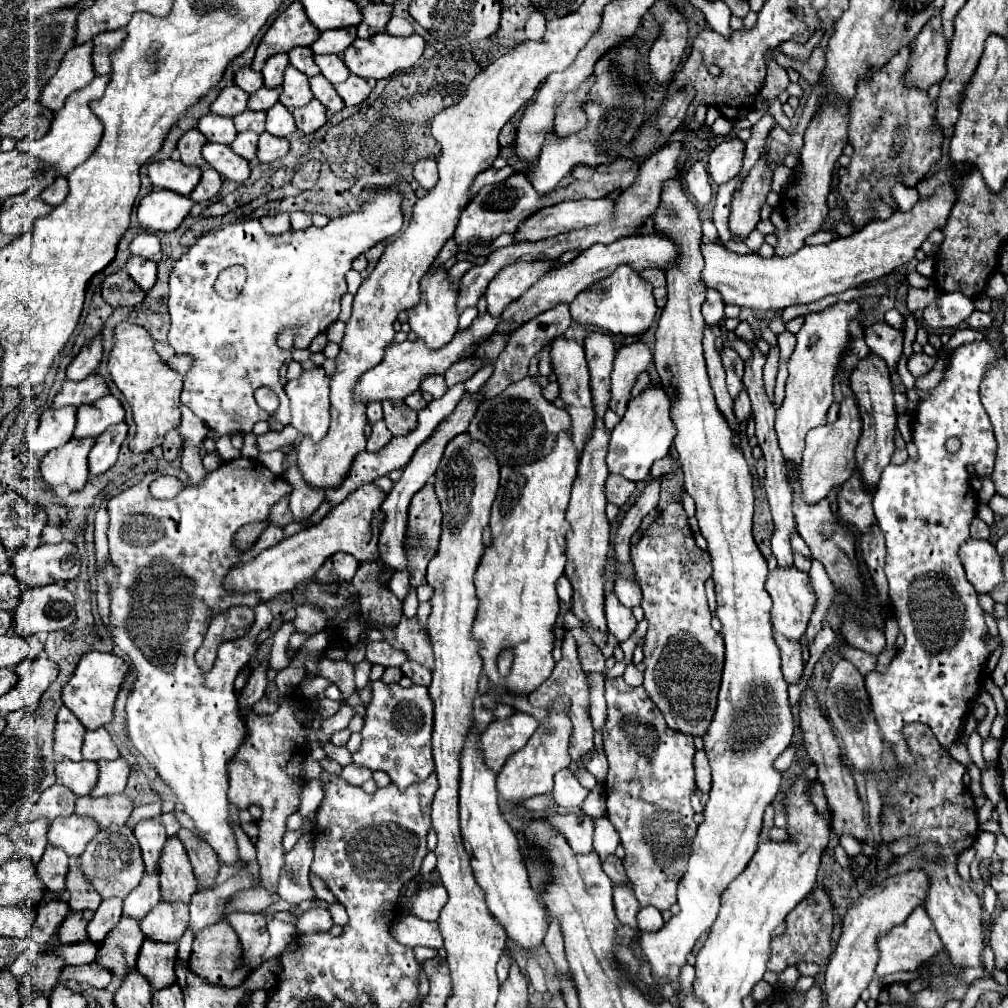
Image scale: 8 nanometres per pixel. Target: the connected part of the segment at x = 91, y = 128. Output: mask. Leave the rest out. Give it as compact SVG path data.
M96 76L94 82L90 82L84 90L80 90L78 94L72 94L72 98L64 102L64 106L54 114L50 132L46 136L28 142L28 152L34 154L40 162L52 166L52 170L58 176L72 172L78 164L82 164L96 150L102 138L102 122L92 114L88 104L92 102L92 98L100 98L100 94L104 94L106 84L108 84L108 76Z

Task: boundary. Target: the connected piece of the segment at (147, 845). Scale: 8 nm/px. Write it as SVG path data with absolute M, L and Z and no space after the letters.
M156 818L142 820L140 824L136 824L134 834L136 834L140 848L142 848L142 858L144 858L144 864L146 864L146 876L158 874L160 872L158 862L160 862L162 848L164 848L164 842L166 842L164 826Z

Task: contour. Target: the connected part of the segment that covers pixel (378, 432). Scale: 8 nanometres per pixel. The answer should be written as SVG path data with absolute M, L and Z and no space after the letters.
M376 422L376 424L372 426L372 434L370 434L370 438L368 438L366 450L368 450L368 452L376 452L376 450L380 450L382 446L386 446L386 444L390 442L390 438L392 438L392 434L388 434L388 428L384 426L384 422Z

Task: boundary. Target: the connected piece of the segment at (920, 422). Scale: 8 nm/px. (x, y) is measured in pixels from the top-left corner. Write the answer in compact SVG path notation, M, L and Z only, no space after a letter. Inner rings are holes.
M976 340L956 348L940 384L920 400L912 414L912 440L918 448L918 460L908 460L902 466L888 464L874 494L874 514L878 518L880 530L886 536L888 548L886 578L890 584L890 602L894 606L894 616L900 632L906 636L906 644L896 652L886 672L874 670L866 676L866 692L870 696L870 706L882 730L884 742L890 746L896 762L904 768L916 766L916 758L910 758L910 746L902 732L910 722L928 724L944 750L958 742L970 706L980 694L980 676L990 658L984 610L978 604L976 590L966 578L958 550L966 540L970 540L970 524L976 518L978 506L976 494L970 488L968 468L974 468L974 472L992 472L998 446L988 414L980 402L978 388L984 374L1004 356L1004 350L994 348L988 340ZM950 436L956 436L962 442L962 448L956 454L948 454L944 448L944 442Z

